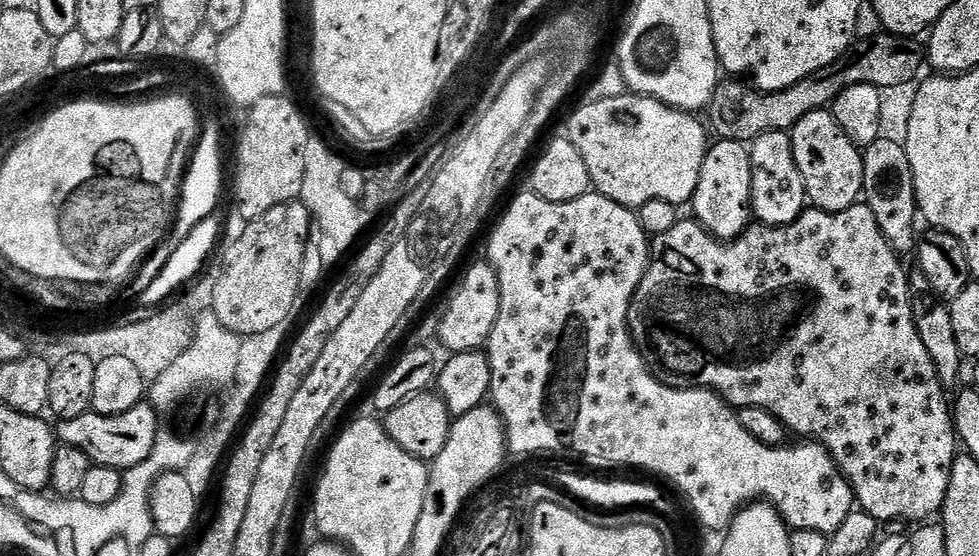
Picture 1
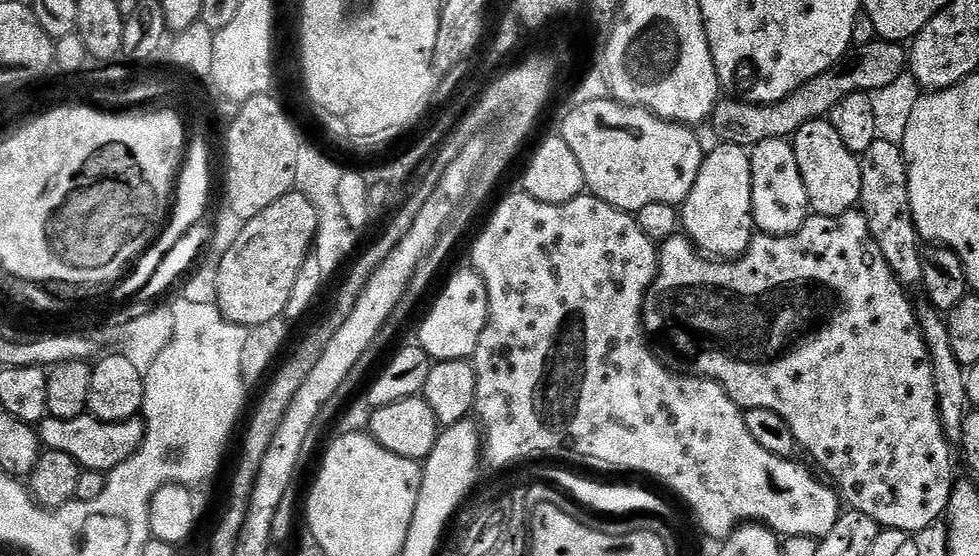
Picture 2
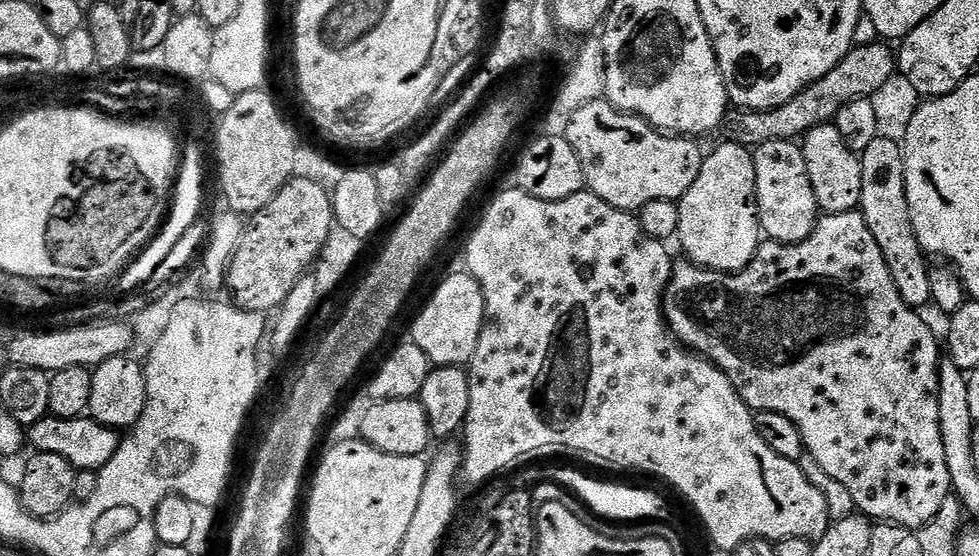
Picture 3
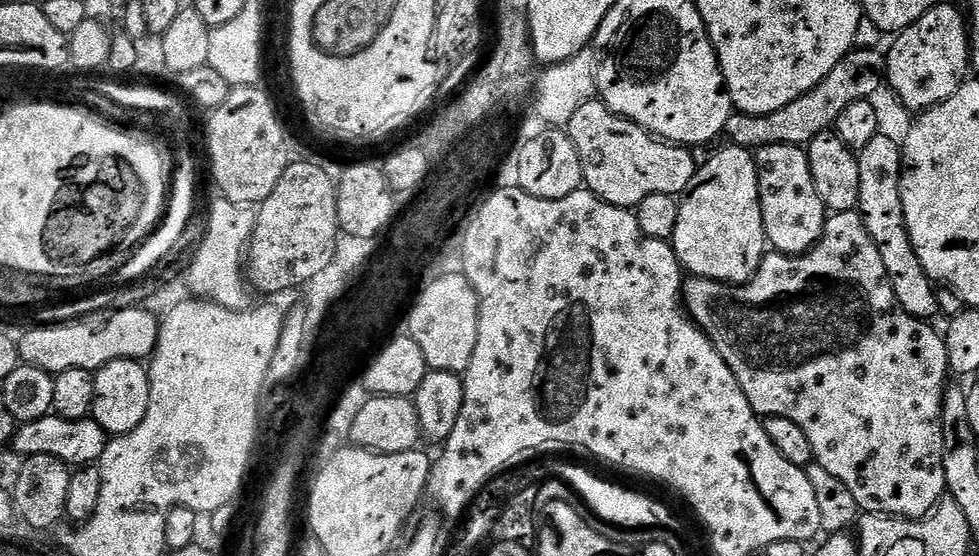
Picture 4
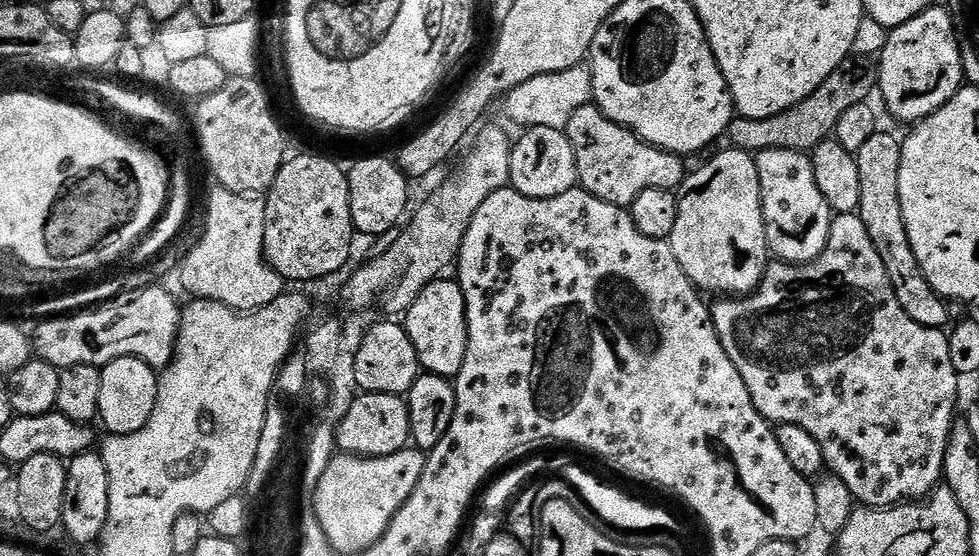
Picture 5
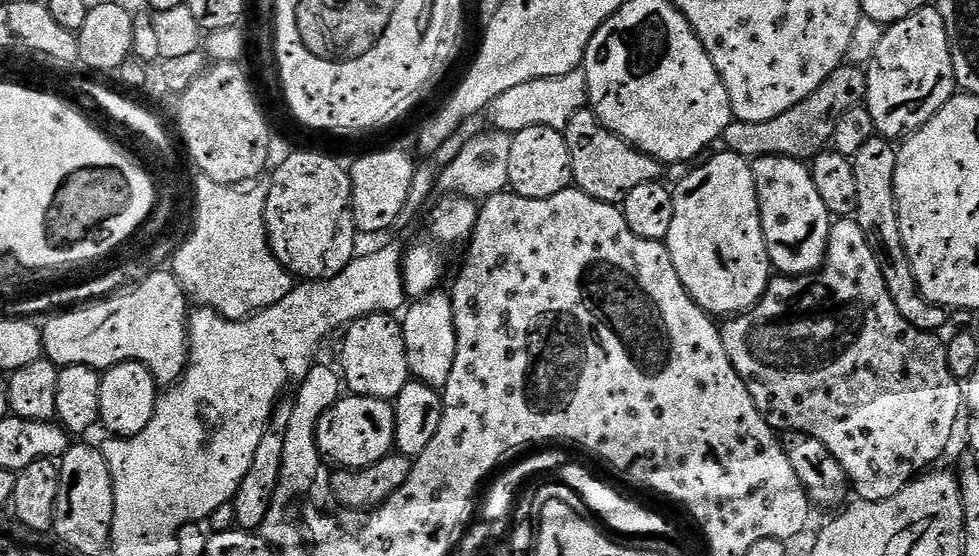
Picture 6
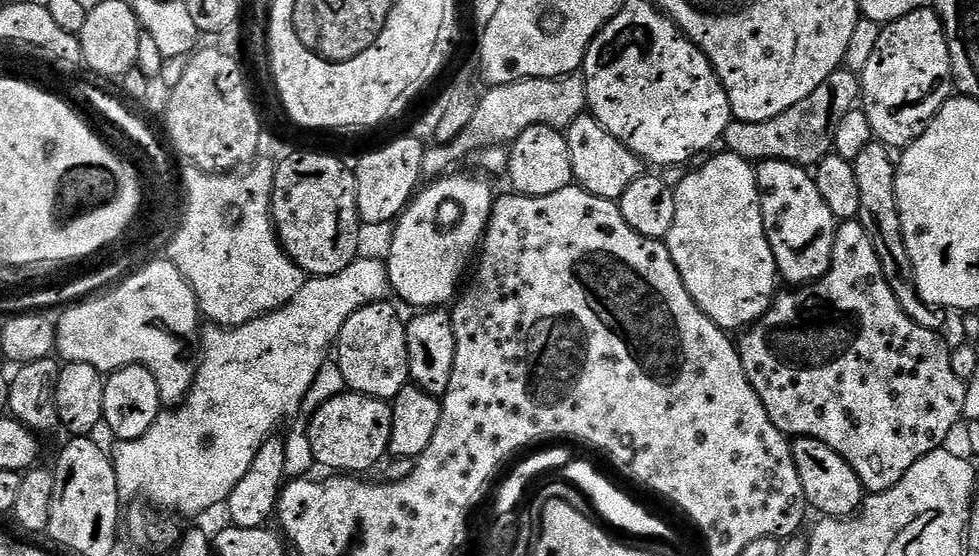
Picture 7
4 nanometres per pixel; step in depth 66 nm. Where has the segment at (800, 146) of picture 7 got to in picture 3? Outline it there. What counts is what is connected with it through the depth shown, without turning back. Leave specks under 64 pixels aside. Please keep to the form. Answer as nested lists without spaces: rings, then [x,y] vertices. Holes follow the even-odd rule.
[[[884,42],[870,46],[853,46],[846,54],[846,58],[842,58],[842,62],[838,62],[838,66],[830,70],[830,74],[806,86],[806,90],[794,94],[794,98],[790,98],[782,106],[765,112],[755,112],[749,108],[729,110],[724,115],[722,132],[728,135],[725,137],[731,143],[742,144],[749,150],[755,150],[762,142],[796,140],[803,138],[810,130],[814,130],[814,126],[833,123],[838,110],[842,110],[846,102],[869,99],[875,92],[882,90],[882,85],[890,82],[892,76],[897,75],[897,53],[893,49],[891,52],[887,47],[891,48]]]

